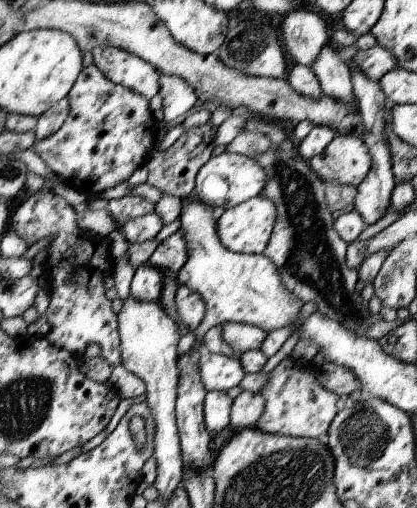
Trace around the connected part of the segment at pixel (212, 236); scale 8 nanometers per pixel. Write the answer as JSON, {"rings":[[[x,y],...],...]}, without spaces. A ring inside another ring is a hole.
{"rings":[[[198,198],[192,201],[182,199],[179,230],[186,241],[188,254],[186,264],[177,272],[176,281],[199,293],[206,305],[202,322],[193,331],[196,340],[190,351],[203,348],[205,334],[213,326],[227,321],[245,322],[269,333],[293,325],[303,306],[284,287],[271,260],[262,254],[232,252],[221,243],[213,208]]]}

